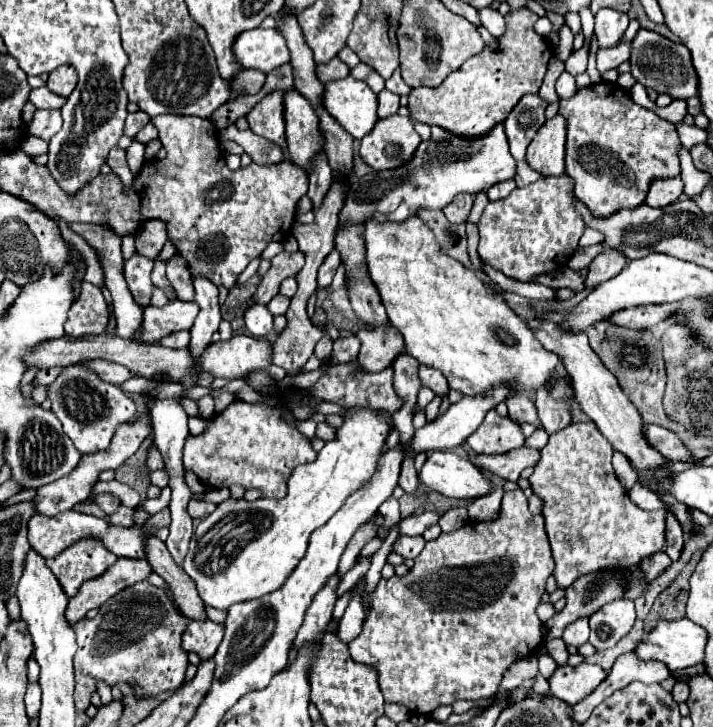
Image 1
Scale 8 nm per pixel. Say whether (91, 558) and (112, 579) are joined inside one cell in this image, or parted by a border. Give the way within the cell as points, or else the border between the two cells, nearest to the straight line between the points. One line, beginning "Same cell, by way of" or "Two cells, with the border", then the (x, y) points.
Two cells, with the border (69, 598), (75, 597), (78, 594), (80, 587), (86, 581), (95, 579), (96, 577), (100, 577), (100, 575), (103, 575), (118, 560), (118, 557)

